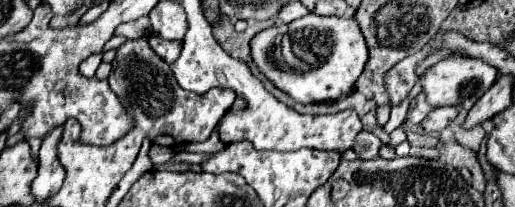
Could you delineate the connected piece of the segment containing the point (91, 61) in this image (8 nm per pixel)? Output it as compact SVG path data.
M103 53L93 54L85 59L79 66L79 72L86 78L93 78L95 76L96 69L102 62Z

